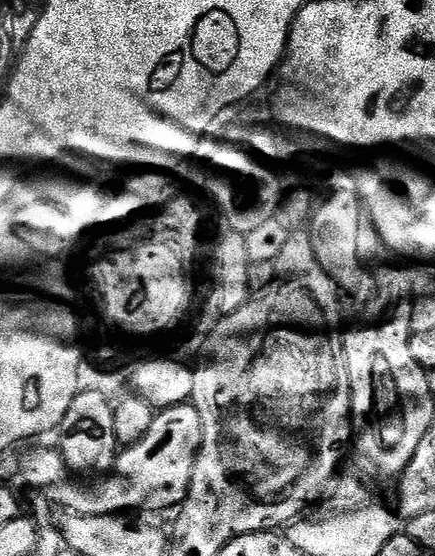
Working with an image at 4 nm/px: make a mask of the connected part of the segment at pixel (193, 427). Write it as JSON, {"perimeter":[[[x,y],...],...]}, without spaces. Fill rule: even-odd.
{"perimeter":[[[179,410],[171,414],[171,419],[155,418],[145,438],[139,443],[127,446],[119,454],[110,479],[99,491],[89,491],[78,483],[66,479],[68,468],[61,450],[38,451],[26,463],[26,483],[34,491],[39,491],[50,503],[63,507],[63,512],[71,515],[118,515],[130,513],[126,511],[166,511],[169,507],[181,508],[190,492],[190,479],[194,473],[194,466],[198,461],[198,451],[202,448],[202,426],[200,417],[193,410]]]}

